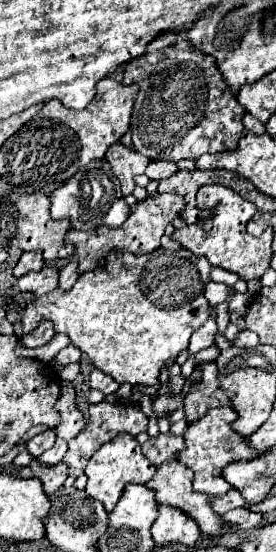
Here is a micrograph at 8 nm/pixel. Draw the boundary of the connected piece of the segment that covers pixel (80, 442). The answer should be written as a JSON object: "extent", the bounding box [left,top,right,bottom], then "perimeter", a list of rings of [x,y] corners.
{"extent":[63,402,149,478],"perimeter":[[[99,402],[99,404],[91,404],[87,412],[89,412],[89,424],[85,426],[85,430],[81,430],[81,434],[77,434],[73,440],[69,440],[69,450],[63,458],[63,462],[69,466],[69,474],[73,478],[79,478],[83,474],[83,470],[85,470],[89,458],[93,456],[93,452],[97,452],[105,442],[113,440],[121,432],[127,432],[131,436],[147,432],[147,424],[149,424],[149,418],[143,414],[143,410],[137,404]]]}

